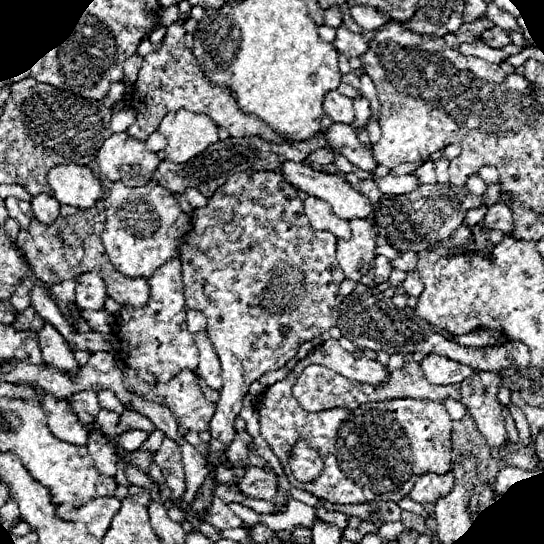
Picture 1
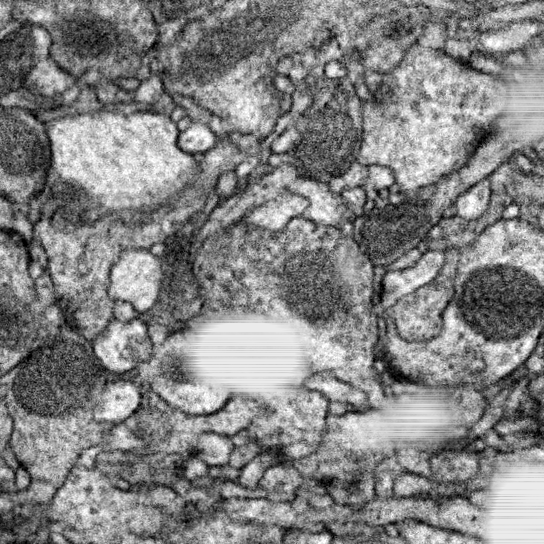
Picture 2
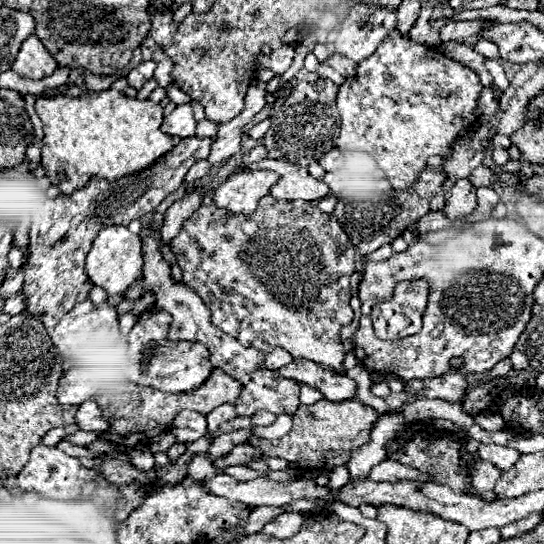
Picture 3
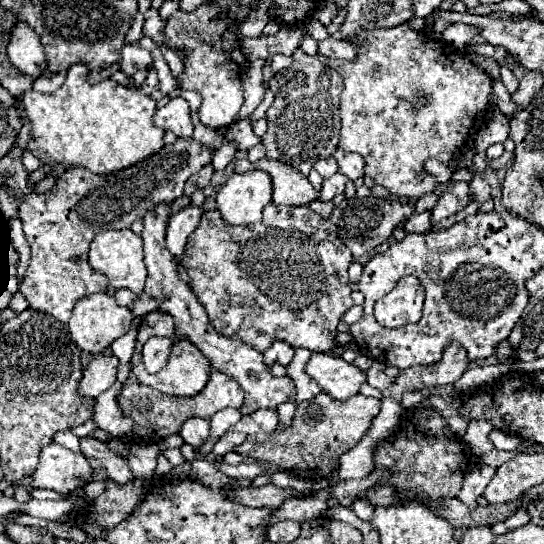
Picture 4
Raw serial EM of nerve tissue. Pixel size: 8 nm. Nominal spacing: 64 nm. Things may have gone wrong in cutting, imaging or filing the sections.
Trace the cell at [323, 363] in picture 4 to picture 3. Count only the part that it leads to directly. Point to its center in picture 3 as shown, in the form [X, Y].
[338, 389]

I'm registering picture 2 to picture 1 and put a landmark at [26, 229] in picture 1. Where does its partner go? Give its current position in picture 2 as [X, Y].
[122, 467]

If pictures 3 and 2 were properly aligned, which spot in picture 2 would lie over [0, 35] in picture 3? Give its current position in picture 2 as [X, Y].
[12, 52]

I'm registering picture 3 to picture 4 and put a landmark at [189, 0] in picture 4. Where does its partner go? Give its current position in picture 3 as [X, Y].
[200, 11]

